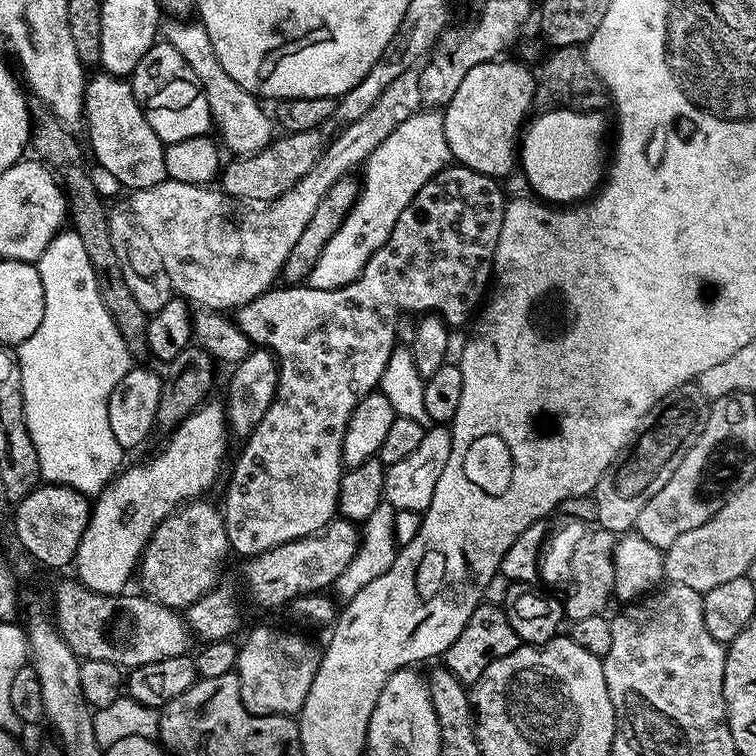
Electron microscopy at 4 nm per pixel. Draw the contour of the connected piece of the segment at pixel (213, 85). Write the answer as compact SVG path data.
M169 19L162 28L163 39L170 46L174 46L174 50L178 50L182 58L186 58L190 70L194 70L194 74L199 78L200 90L210 106L215 131L220 131L220 136L224 139L223 147L228 147L237 157L253 156L255 152L272 143L274 139L274 133L272 133L274 120L269 109L267 112L263 108L265 105L257 97L242 90L242 86L238 86L238 82L234 82L234 78L230 78L230 74L222 70L214 54L214 42L210 42L210 34L206 34L204 25L199 22L184 24L188 23L185 23L183 19Z

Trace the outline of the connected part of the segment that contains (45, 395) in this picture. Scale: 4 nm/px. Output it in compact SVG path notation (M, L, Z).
M76 231L59 232L34 265L45 290L45 314L38 330L18 347L26 426L38 454L41 477L47 483L65 484L86 497L95 498L117 475L120 459L126 456L111 429L107 406L111 391L133 367L133 353L122 338L110 310L106 310L102 302L94 278L94 266L90 266L90 254L86 254L82 238L78 238Z

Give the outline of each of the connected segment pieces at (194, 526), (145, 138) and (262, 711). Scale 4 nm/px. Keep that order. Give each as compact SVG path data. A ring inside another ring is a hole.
M197 498L171 512L169 516L154 530L154 534L148 539L148 546L140 557L138 565L138 580L145 593L151 599L157 600L167 608L187 610L198 598L202 598L211 592L217 583L216 575L224 564L224 555L229 555L228 535L224 525L224 514L219 507L216 508L208 501L208 498Z
M99 74L87 81L84 85L84 118L83 123L88 124L88 144L96 155L96 160L117 180L125 184L128 190L154 186L162 182L168 176L166 162L164 161L164 141L154 134L150 122L146 122L144 111L140 108L139 102L134 98L132 85L127 79L118 76Z
M256 628L244 640L244 645L239 645L236 654L236 667L234 669L236 677L240 680L240 693L242 694L242 702L246 706L248 712L253 712L255 716L290 716L295 717L302 710L302 706L306 702L306 694L310 694L310 682L314 682L314 674L318 674L318 666L320 665L321 649L315 648L310 641L304 636L299 636L296 632L283 632L280 628Z

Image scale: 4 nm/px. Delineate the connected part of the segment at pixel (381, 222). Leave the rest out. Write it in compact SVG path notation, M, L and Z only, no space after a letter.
M421 110L406 118L380 146L374 150L363 165L362 187L356 205L346 214L342 226L326 242L318 262L310 270L308 288L343 289L344 284L357 283L366 262L390 238L398 214L410 206L414 194L426 186L430 177L449 167L452 152L448 149L444 133L444 114L440 110Z

